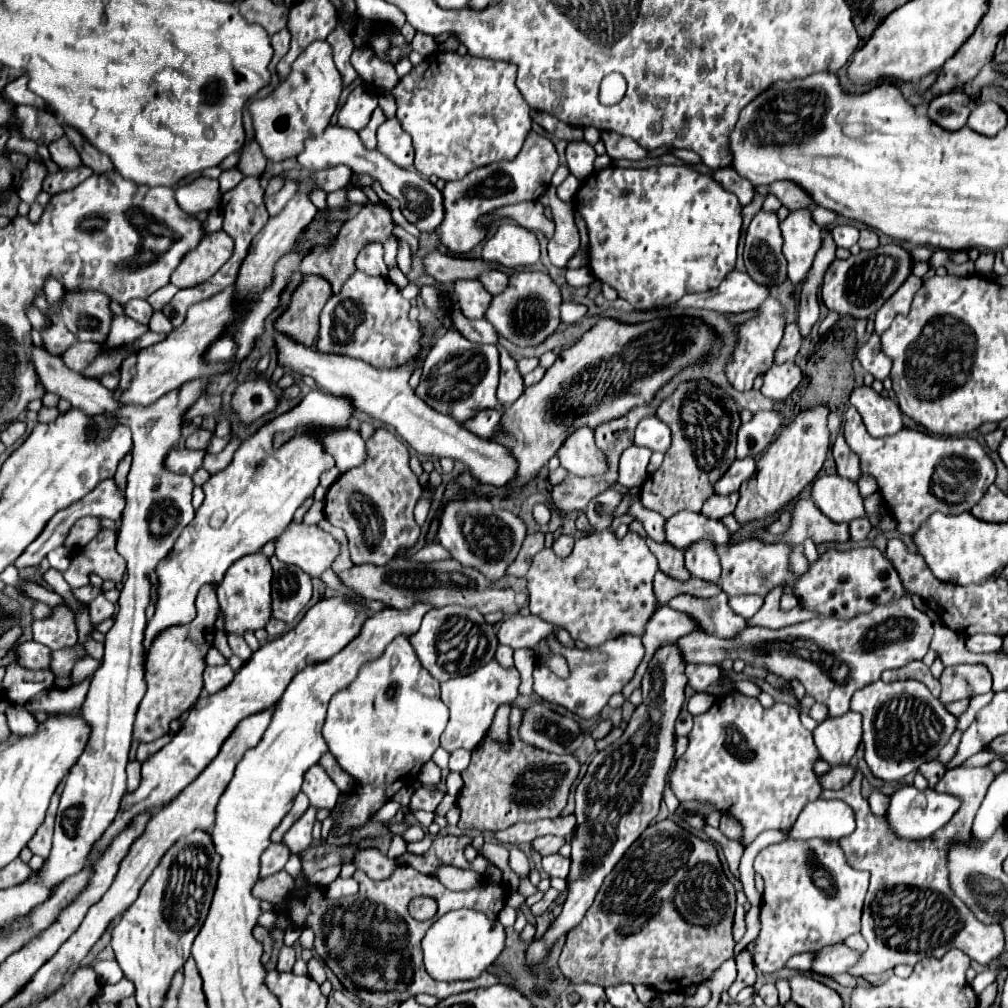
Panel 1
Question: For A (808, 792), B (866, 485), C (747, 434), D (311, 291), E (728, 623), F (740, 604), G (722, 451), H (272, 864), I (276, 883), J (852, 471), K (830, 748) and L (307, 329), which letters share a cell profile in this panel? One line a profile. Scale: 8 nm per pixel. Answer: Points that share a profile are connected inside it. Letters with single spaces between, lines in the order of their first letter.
A
B
C
D L
E
F
G
H
I
J
K

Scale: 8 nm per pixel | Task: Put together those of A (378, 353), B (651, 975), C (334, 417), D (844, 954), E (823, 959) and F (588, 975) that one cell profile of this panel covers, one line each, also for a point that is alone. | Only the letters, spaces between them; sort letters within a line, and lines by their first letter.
A
B F
C
D E

